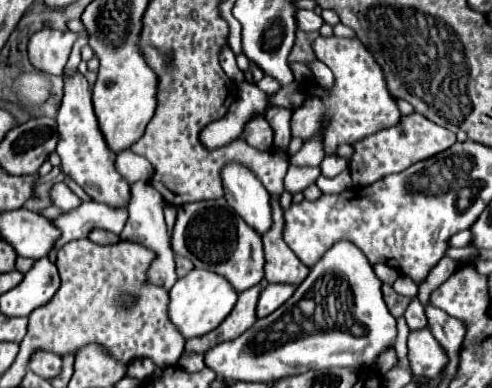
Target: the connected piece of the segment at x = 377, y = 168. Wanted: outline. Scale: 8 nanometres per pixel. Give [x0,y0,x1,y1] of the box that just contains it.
[350,113,456,185]

